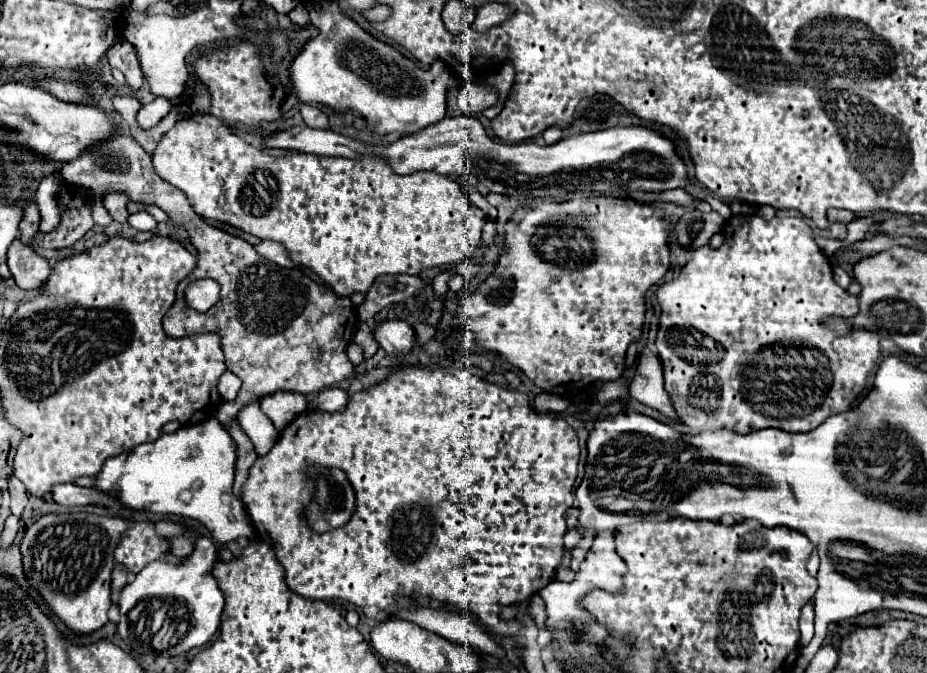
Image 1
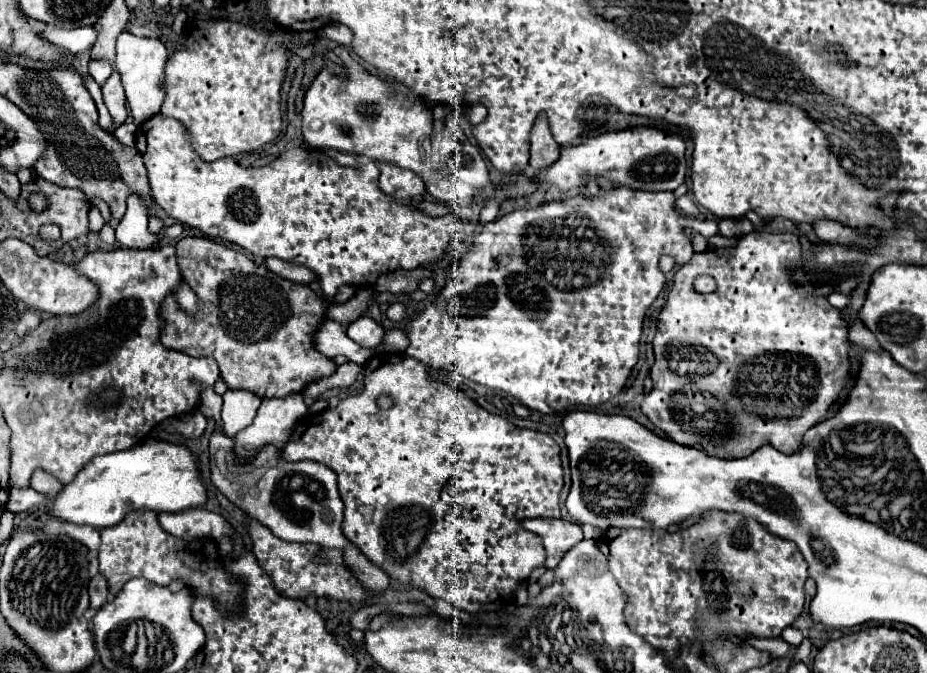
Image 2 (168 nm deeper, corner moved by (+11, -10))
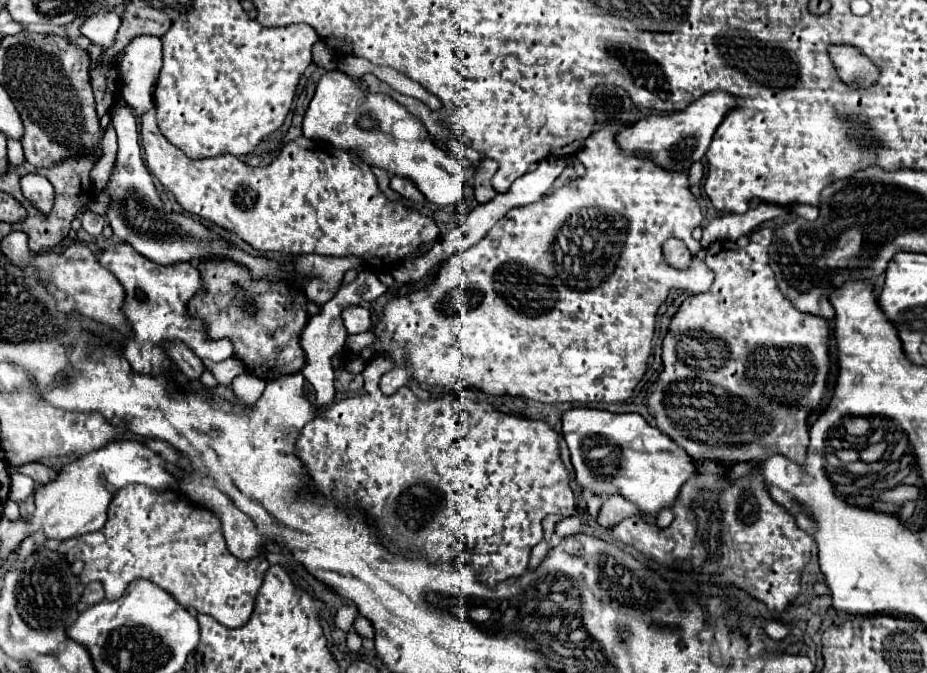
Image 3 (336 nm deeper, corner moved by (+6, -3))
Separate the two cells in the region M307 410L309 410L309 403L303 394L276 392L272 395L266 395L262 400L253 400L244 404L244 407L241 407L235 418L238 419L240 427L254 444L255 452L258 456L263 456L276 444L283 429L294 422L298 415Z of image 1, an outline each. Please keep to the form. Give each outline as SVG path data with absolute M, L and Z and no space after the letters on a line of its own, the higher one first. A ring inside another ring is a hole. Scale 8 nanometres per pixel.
M276 392L261 400L261 411L272 421L273 427L280 433L294 419L309 410L309 403L301 393Z
M253 400L244 404L235 418L238 419L240 427L254 444L258 456L268 453L279 439L280 432L273 427L272 421L261 411L261 400Z

